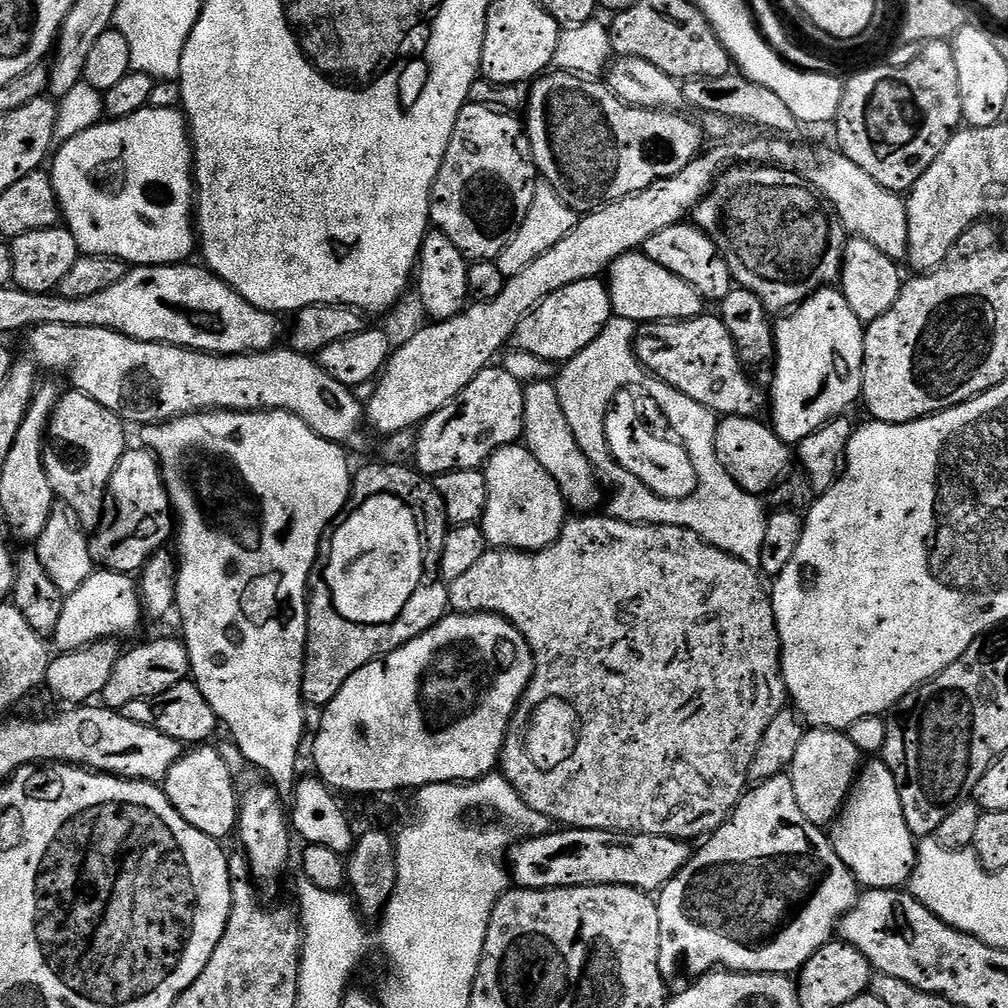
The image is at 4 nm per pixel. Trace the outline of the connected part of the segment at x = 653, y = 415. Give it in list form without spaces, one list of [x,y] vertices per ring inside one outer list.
[[[636,382],[636,388],[623,391],[624,400],[616,396],[615,409],[610,410],[608,415],[608,428],[612,431],[612,448],[616,448],[616,456],[620,456],[632,472],[640,472],[640,476],[644,476],[656,492],[664,492],[664,496],[680,496],[680,500],[691,499],[691,495],[699,491],[698,470],[695,470],[687,448],[672,448],[672,444],[681,438],[672,416],[668,416],[658,398],[642,382]]]

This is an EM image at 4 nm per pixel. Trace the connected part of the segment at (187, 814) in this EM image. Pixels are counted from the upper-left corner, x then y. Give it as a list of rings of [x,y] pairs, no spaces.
[[[196,746],[185,751],[177,764],[170,766],[170,770],[162,781],[162,787],[168,796],[168,801],[174,806],[174,810],[178,810],[178,814],[182,814],[182,818],[186,818],[186,822],[190,822],[190,826],[194,826],[194,830],[202,830],[202,834],[223,841],[224,836],[231,837],[236,831],[238,788],[232,785],[230,777],[224,776],[224,760],[220,757],[219,750],[212,747]]]

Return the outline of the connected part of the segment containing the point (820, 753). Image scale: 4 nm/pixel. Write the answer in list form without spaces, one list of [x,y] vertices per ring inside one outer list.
[[[812,728],[805,731],[802,743],[798,745],[798,750],[794,754],[794,762],[790,769],[798,810],[802,810],[804,817],[817,828],[827,829],[840,815],[840,808],[844,805],[848,791],[852,789],[852,784],[856,780],[856,773],[860,771],[861,767],[862,753],[858,750],[858,746],[854,746],[854,742],[850,742],[847,731],[834,728]]]

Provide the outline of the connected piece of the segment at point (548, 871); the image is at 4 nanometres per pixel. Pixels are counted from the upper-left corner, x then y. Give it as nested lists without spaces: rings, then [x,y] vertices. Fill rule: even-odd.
[[[565,827],[556,831],[560,832],[549,830],[542,836],[530,836],[521,839],[521,844],[511,845],[506,864],[515,887],[542,890],[617,884],[652,894],[665,888],[684,869],[694,851],[689,841],[675,840],[669,836],[603,832],[597,828]]]

